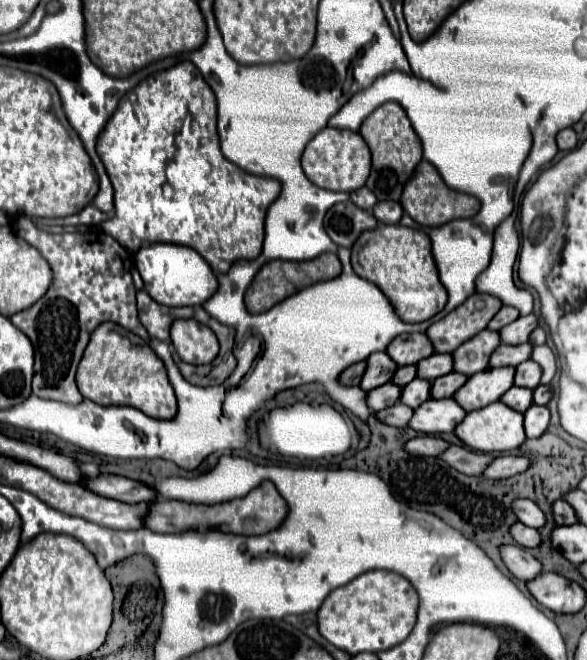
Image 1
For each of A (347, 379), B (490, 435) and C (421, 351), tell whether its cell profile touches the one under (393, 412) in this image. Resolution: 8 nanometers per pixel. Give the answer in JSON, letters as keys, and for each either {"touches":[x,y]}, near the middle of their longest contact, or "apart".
{"A":"apart","B":"apart","C":"apart"}

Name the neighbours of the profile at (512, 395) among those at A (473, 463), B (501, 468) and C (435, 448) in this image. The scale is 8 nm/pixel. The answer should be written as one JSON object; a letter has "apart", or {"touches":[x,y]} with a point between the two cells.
{"A":"apart","B":"apart","C":"apart"}

